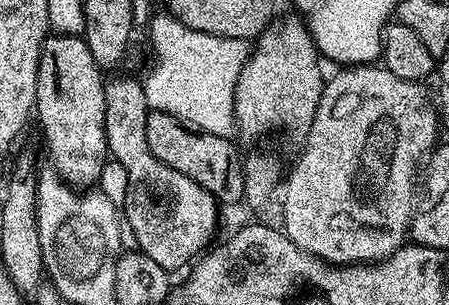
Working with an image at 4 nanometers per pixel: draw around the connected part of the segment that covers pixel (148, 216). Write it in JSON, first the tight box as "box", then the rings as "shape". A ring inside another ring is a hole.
{"box":[105,76,219,270],"shape":[[[121,76],[106,83],[105,133],[109,156],[121,164],[129,179],[123,205],[124,223],[128,231],[129,228],[133,231],[137,239],[136,247],[152,261],[168,270],[184,269],[210,247],[209,239],[217,232],[219,205],[211,193],[199,186],[199,182],[191,182],[187,174],[179,174],[179,170],[163,166],[163,162],[151,154],[145,129],[145,117],[149,111],[145,86],[140,79]],[[125,116],[134,116],[134,120],[128,120]],[[121,132],[125,132],[125,136],[121,136]]]}

